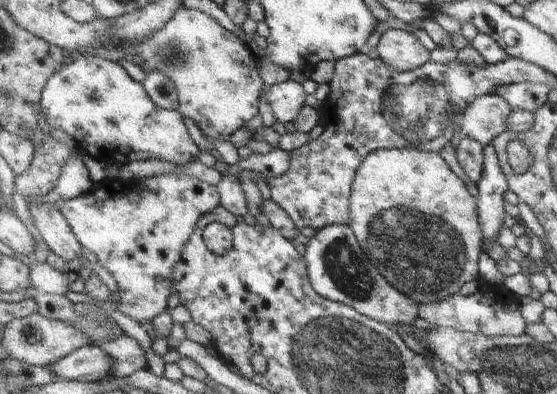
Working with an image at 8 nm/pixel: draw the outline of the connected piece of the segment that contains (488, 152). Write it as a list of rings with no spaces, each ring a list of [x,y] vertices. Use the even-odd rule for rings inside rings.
[[[492,145],[482,146],[482,171],[475,187],[478,192],[476,197],[476,213],[480,223],[481,245],[492,245],[498,237],[500,225],[503,225],[502,197],[507,190],[506,179],[498,167],[498,161]]]

